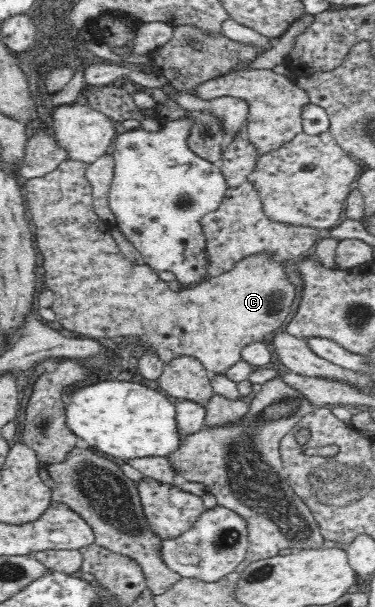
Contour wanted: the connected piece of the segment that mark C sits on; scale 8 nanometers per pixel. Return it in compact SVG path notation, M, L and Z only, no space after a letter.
M64 160L54 171L50 171L50 173L42 177L21 182L26 206L30 210L30 215L32 215L32 223L36 225L35 247L37 247L38 252L42 253L43 257L41 268L45 270L44 287L54 292L54 303L51 305L51 309L55 313L55 321L58 321L64 329L76 331L76 333L82 333L82 335L88 335L88 337L98 337L98 339L100 339L100 337L130 337L130 339L136 337L136 339L140 339L140 345L143 347L144 352L151 351L151 353L155 353L166 365L172 360L178 359L178 357L191 357L202 363L203 367L211 375L224 374L231 366L241 361L241 352L248 345L255 342L266 341L270 335L281 331L282 325L286 323L286 317L290 315L290 305L294 303L294 297L296 297L296 289L290 284L290 281L288 281L284 262L272 262L270 256L268 256L266 252L262 252L261 254L244 258L230 271L222 275L211 276L197 285L186 287L181 291L174 291L168 286L167 281L160 279L155 269L152 269L152 267L146 264L132 264L130 260L120 252L118 244L116 244L110 233L110 223L104 223L104 220L100 219L93 210L92 186L85 176L88 166L89 165L84 162Z

